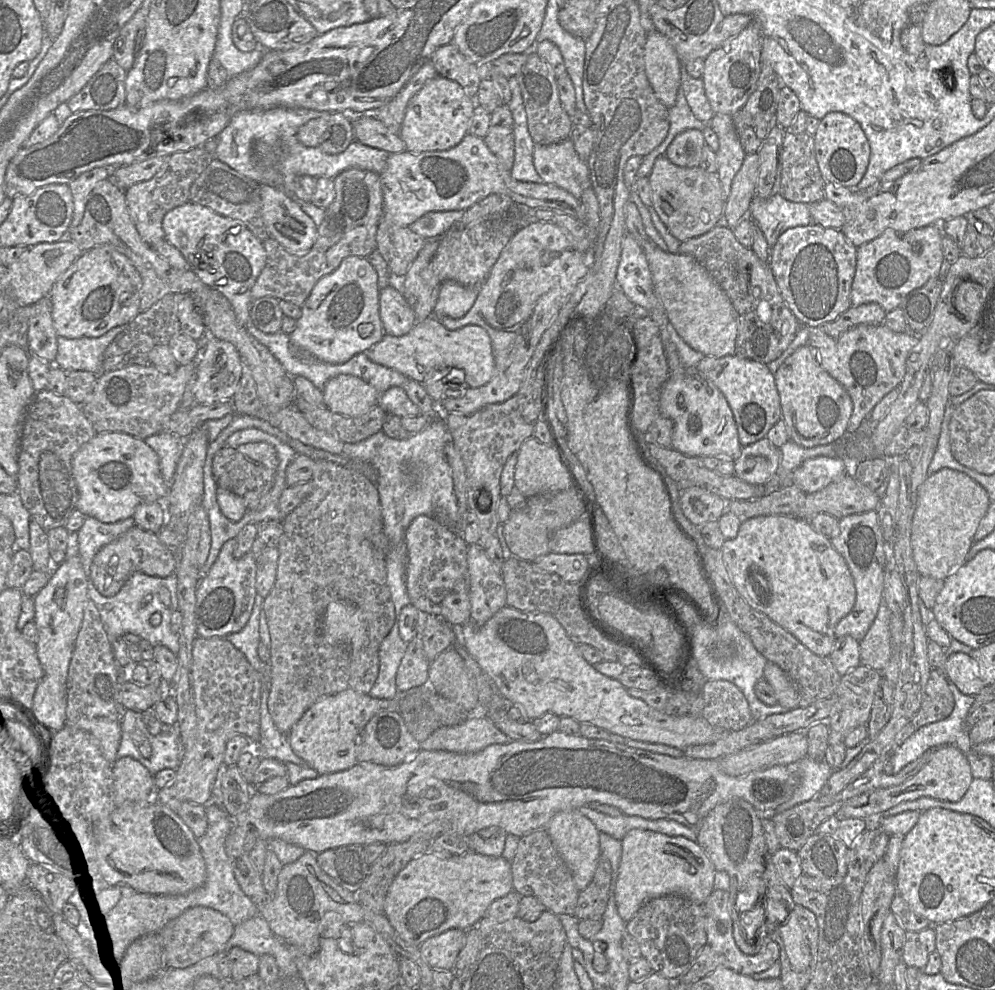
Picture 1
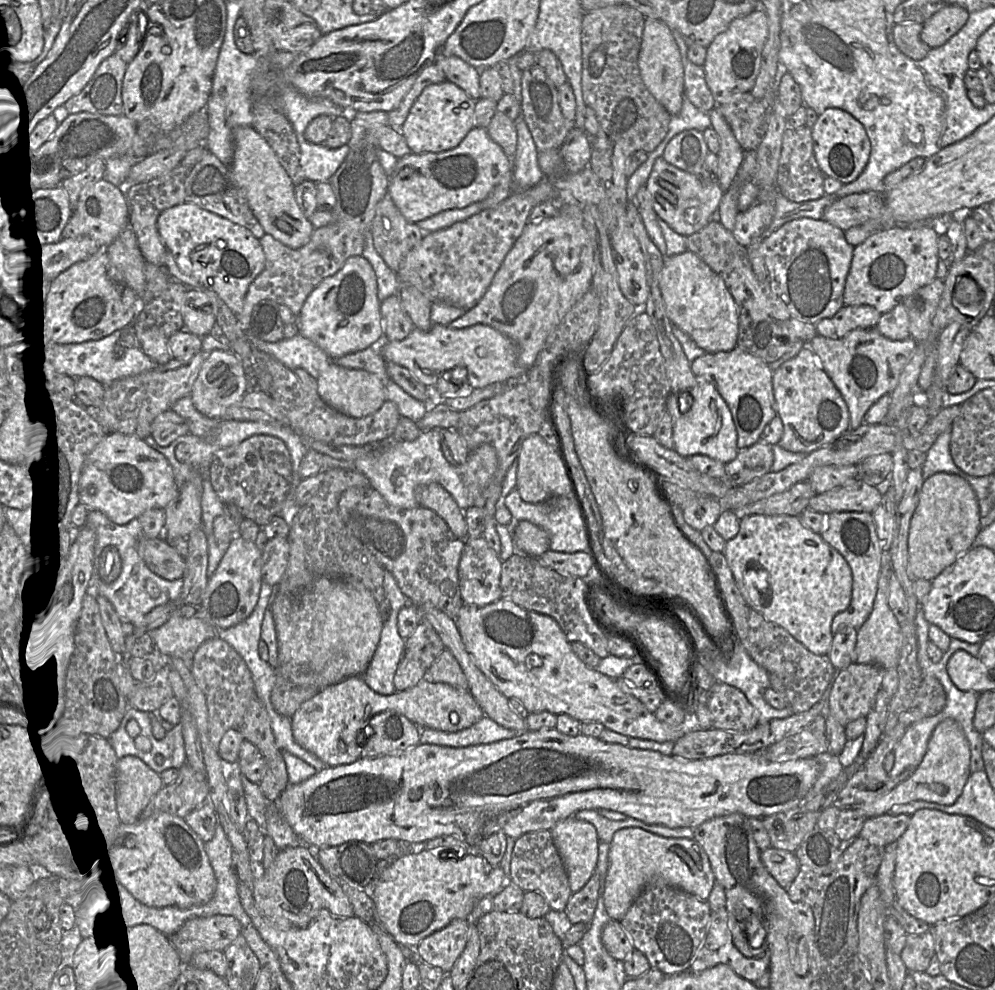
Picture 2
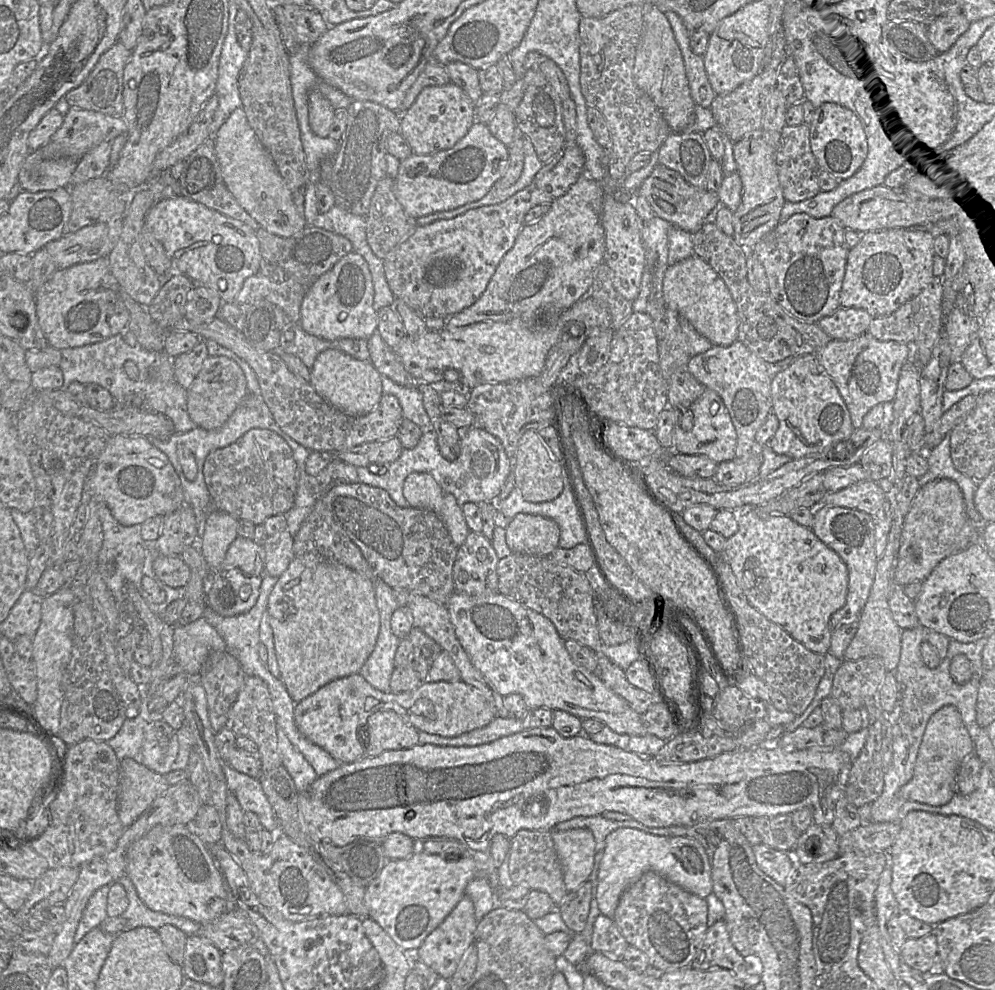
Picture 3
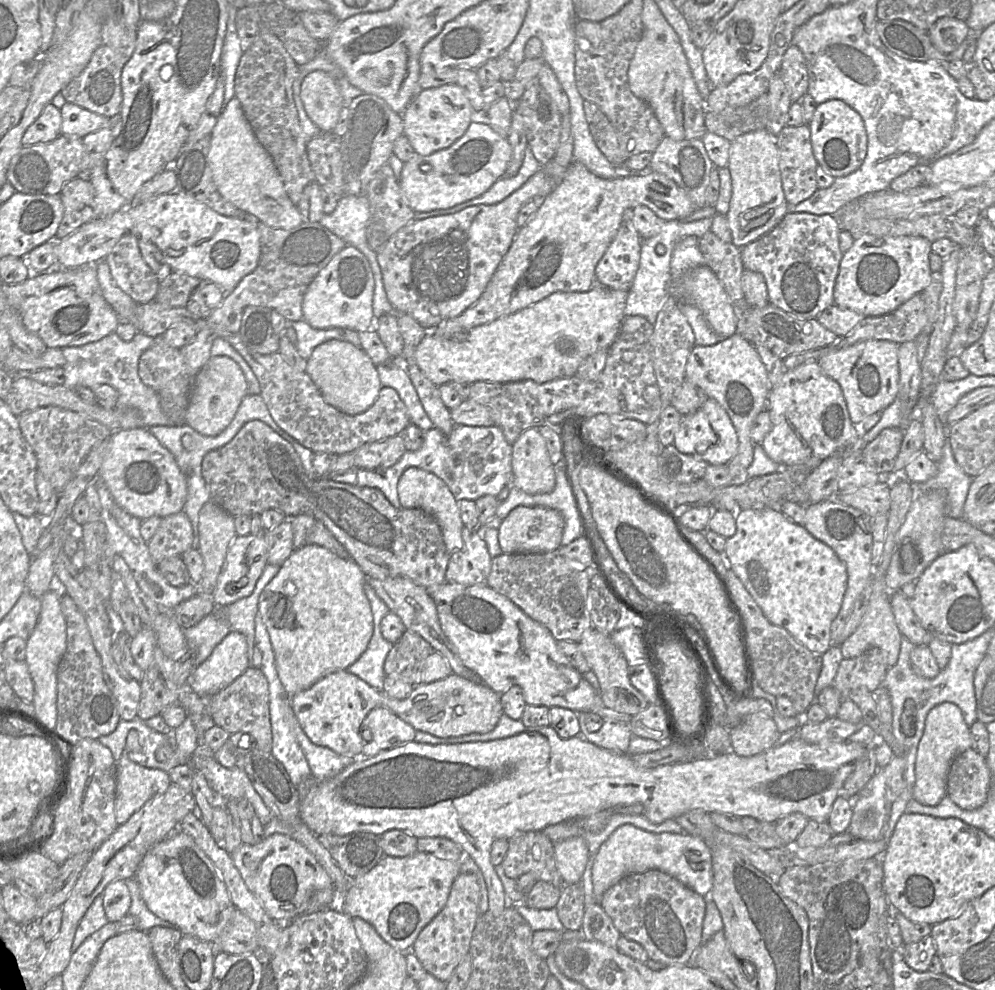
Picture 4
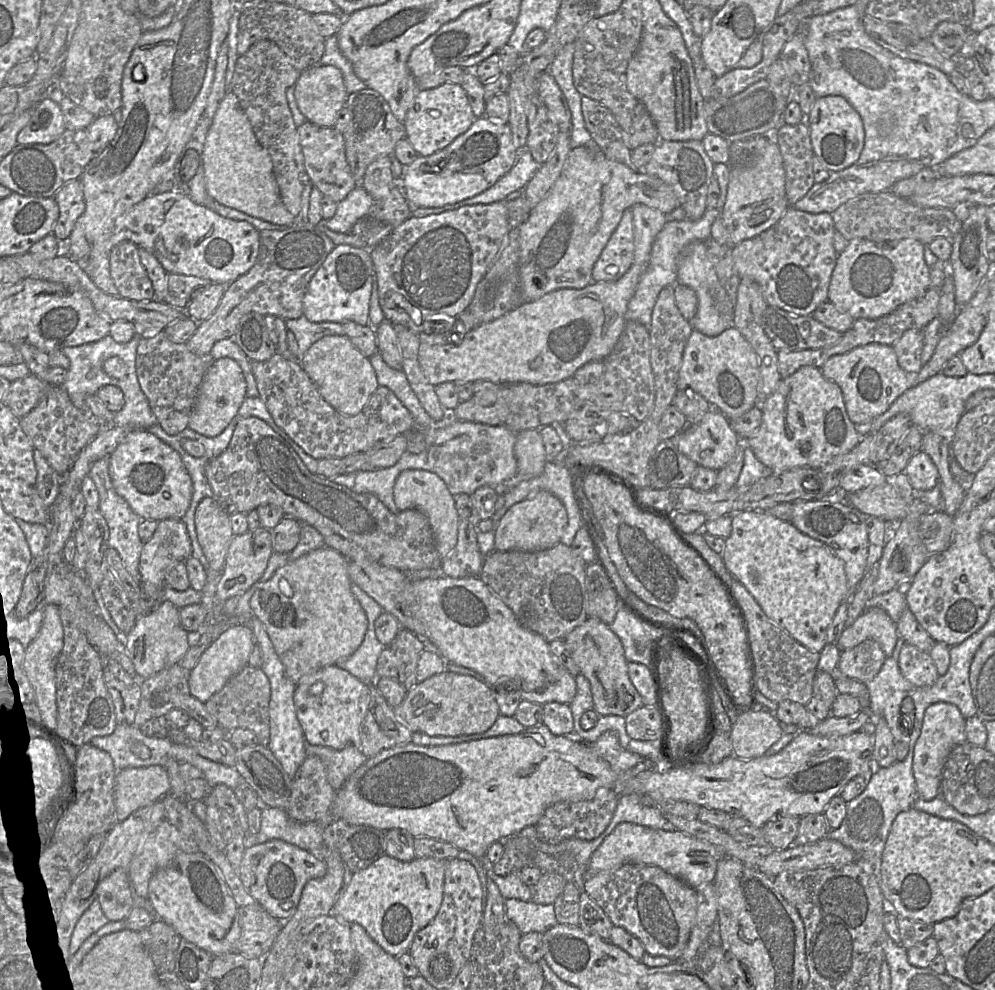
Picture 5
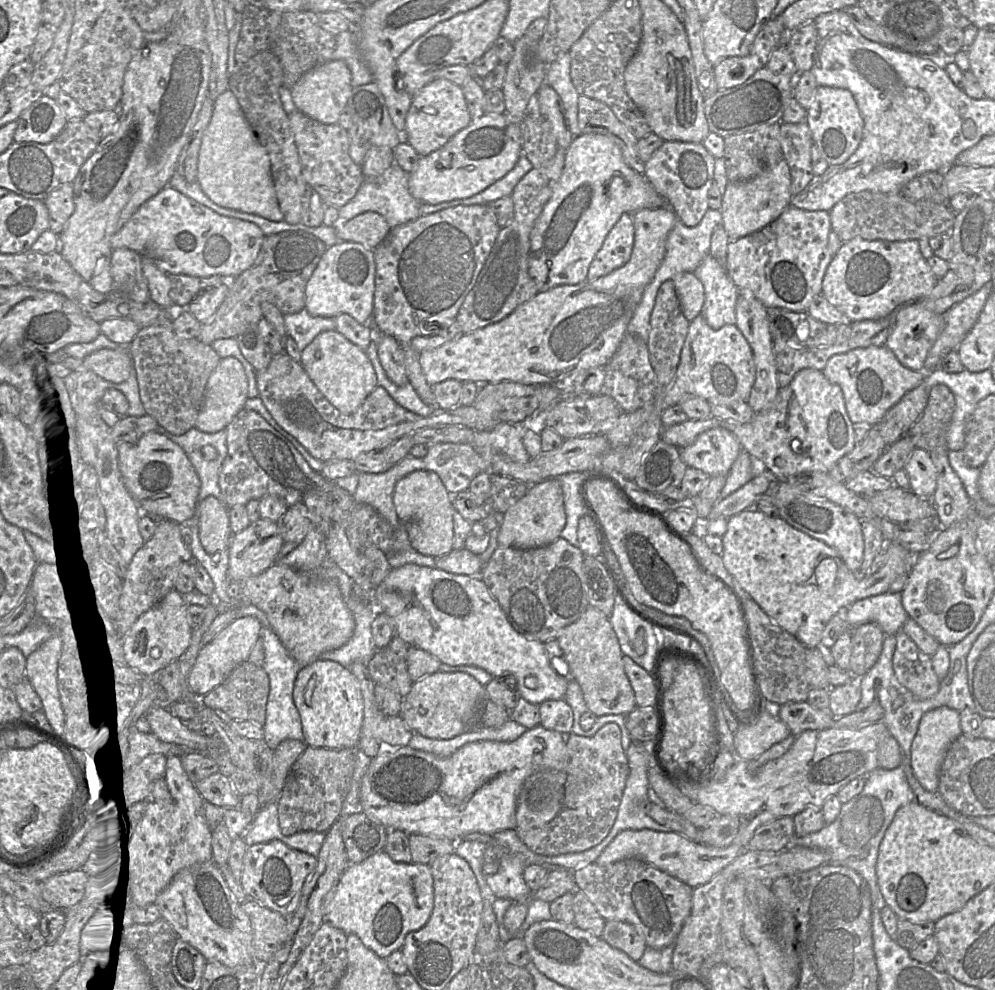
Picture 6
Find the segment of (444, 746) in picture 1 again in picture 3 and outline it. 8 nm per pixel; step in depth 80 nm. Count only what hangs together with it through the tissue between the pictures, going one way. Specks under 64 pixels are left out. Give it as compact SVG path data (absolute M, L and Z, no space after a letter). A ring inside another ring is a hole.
M495 717L488 725L455 737L443 737L427 732L419 732L419 744L439 746L478 746L493 742L501 737L520 733L524 730L522 720L513 717Z

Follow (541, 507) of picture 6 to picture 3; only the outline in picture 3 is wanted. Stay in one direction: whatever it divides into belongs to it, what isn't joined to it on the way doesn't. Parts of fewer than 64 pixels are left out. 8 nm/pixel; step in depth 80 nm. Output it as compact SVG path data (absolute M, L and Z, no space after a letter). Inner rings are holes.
M518 513L505 531L512 553L548 556L559 547L559 525L544 516Z

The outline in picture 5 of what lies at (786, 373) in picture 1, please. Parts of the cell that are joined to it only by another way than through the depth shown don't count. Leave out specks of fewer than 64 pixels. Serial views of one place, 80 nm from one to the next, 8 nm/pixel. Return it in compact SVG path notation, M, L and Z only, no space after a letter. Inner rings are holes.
M802 366L792 375L782 378L775 391L762 405L762 421L752 435L747 435L741 444L749 447L755 457L773 473L781 473L797 467L819 470L835 456L852 450L861 436L847 414L840 387L827 380L820 368Z

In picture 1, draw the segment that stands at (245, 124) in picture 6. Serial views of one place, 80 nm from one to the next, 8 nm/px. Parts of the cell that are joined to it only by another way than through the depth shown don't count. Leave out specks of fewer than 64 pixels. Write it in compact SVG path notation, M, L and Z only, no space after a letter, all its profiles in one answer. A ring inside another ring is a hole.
M261 185L262 218L269 236L295 255L306 254L317 240L318 226L283 190Z

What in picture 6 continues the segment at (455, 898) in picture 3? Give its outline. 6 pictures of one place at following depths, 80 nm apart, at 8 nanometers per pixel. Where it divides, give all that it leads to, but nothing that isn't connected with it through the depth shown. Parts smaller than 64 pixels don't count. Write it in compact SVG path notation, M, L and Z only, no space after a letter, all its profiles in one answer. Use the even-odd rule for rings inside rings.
M382 850L360 863L347 866L333 891L324 900L323 915L324 921L347 935L357 935L367 948L386 959L392 952L402 948L409 932L418 930L427 923L433 906L434 887L429 865L395 862Z

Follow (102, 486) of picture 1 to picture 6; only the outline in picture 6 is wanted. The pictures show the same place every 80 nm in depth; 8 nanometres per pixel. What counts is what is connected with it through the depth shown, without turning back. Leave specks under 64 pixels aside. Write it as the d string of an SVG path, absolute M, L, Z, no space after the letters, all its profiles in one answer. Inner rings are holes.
M156 431L141 436L135 443L119 443L118 468L124 485L140 511L157 519L182 524L196 510L200 491L199 477L185 451L164 434Z

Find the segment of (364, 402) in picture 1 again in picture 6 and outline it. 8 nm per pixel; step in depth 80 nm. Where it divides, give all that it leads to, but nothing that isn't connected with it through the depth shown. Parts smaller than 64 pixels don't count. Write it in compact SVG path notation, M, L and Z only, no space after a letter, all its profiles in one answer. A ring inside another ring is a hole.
M336 330L318 334L301 352L299 363L323 396L342 414L353 413L377 386L376 373L366 351Z

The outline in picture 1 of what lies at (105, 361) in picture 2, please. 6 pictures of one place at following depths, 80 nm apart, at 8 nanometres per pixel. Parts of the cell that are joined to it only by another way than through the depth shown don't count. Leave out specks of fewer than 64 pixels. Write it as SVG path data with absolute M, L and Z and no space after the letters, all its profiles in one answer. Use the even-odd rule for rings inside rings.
M127 325L116 326L99 337L69 339L58 336L56 366L64 371L83 370L94 375L102 374L107 347L126 327Z

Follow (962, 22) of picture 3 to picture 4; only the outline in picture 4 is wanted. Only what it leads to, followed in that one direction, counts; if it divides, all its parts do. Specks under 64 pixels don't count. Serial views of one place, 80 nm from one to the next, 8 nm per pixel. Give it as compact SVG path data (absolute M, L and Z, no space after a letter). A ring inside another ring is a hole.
M950 17L938 19L927 32L933 45L945 55L955 51L970 35L965 21Z

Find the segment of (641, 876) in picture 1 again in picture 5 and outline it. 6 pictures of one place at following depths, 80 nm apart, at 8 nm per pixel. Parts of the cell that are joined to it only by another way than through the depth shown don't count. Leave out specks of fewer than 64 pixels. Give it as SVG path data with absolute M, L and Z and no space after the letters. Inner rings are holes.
M632 823L619 824L592 854L589 874L598 874L620 867L628 862L656 866L680 879L695 890L713 883L718 862L725 857L717 847L681 831L667 832Z

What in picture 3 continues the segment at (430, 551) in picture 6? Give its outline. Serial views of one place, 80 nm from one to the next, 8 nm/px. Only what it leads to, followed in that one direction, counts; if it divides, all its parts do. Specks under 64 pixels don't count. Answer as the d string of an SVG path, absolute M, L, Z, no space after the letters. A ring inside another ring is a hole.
M410 473L403 484L403 495L410 507L431 510L439 516L457 547L464 543L470 529L462 508L454 495L444 490L433 476Z

